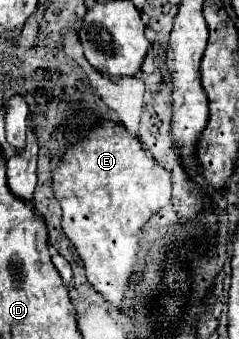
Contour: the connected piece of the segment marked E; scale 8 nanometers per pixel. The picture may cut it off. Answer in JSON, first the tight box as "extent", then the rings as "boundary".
{"extent":[54,122,170,308],"boundary":[[[102,122],[98,128],[90,132],[86,140],[78,142],[64,154],[64,160],[54,170],[54,192],[62,206],[62,228],[84,262],[88,282],[98,294],[104,296],[106,302],[122,308],[124,296],[132,284],[134,266],[138,264],[138,234],[142,232],[142,226],[162,206],[166,206],[166,202],[170,202],[170,174],[144,152],[142,144],[124,126],[118,126],[114,122]]]}

